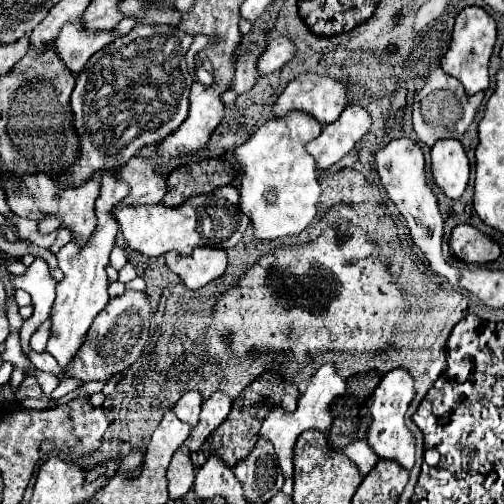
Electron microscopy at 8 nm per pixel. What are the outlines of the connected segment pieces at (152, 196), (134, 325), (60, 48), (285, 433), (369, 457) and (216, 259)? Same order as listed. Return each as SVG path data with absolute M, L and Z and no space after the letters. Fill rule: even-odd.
M133 157L117 175L117 179L129 183L129 195L121 205L151 205L159 203L167 193L165 175L157 173L147 157Z
M125 291L121 297L111 299L93 321L83 347L71 361L71 367L61 373L61 379L75 379L81 383L107 381L111 375L131 367L145 347L149 335L149 317L151 305L143 291Z
M79 21L65 25L59 39L55 41L59 59L73 71L73 75L79 75L89 61L93 53L115 41L117 35L113 31L103 31L103 33L89 33L79 27Z
M325 363L315 375L313 379L309 381L307 385L307 391L299 397L299 403L297 403L297 411L295 413L285 413L281 407L275 407L267 419L263 421L261 425L261 433L259 437L267 439L269 443L273 443L273 449L275 449L275 455L277 455L277 463L281 467L281 473L283 477L293 477L293 445L297 441L297 437L303 433L303 431L329 431L331 423L333 423L333 417L331 417L331 403L341 397L345 393L345 381L337 375L335 371L335 365L333 363Z
M365 439L353 441L351 445L347 445L347 447L343 449L343 453L357 465L357 469L359 469L359 473L361 473L363 477L365 477L365 475L377 465L377 461L379 461L379 457L377 457L375 451L367 445Z
M197 247L191 255L185 257L169 251L165 255L165 263L169 271L179 275L189 289L199 289L225 273L227 253L213 247Z

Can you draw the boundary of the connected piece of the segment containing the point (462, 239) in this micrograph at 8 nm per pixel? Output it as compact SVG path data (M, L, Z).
M457 225L451 231L449 249L459 261L473 265L485 265L489 261L495 261L501 253L499 245L491 237L483 235L471 225Z

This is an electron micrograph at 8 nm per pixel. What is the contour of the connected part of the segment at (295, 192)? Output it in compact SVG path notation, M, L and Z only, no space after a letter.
M291 111L287 117L271 119L253 133L249 141L235 149L237 163L241 165L241 189L239 189L239 207L253 223L253 237L255 241L273 241L287 235L299 235L313 219L315 219L315 205L321 195L321 187L317 181L317 167L315 159L305 151L305 145L313 141L321 133L323 125L315 121L311 115L301 111Z

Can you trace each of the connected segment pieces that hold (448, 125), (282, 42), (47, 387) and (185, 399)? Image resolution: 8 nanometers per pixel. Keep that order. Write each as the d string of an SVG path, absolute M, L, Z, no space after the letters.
M437 67L435 71L431 71L425 87L417 93L413 103L413 129L417 133L417 139L427 147L433 147L437 139L459 139L471 125L481 101L483 93L471 97L465 95L463 85L455 77L443 73L441 67Z
M275 37L267 43L267 49L259 57L257 71L259 75L269 75L277 69L281 69L287 61L291 61L295 55L295 45L287 37Z
M37 371L35 375L37 375L37 381L39 381L39 385L41 385L41 389L43 389L43 393L45 393L45 395L51 395L51 391L59 385L59 381L55 379L55 375L51 375L51 373Z
M187 391L187 393L177 401L177 405L173 407L173 411L175 411L175 415L177 415L181 421L185 421L185 423L189 423L191 427L195 427L195 425L199 423L201 403L203 403L203 399L201 399L201 395L199 395L197 391Z

